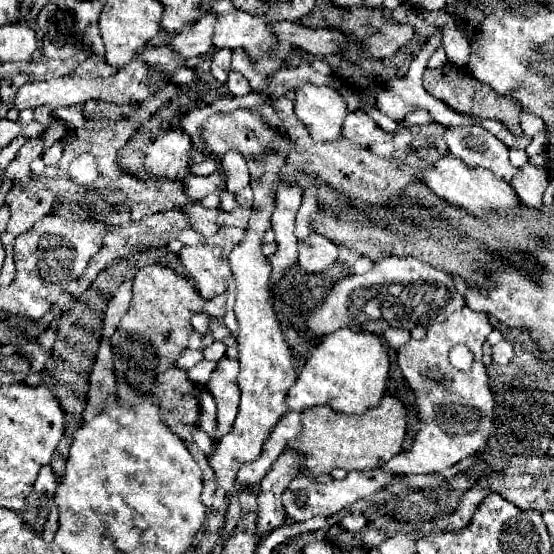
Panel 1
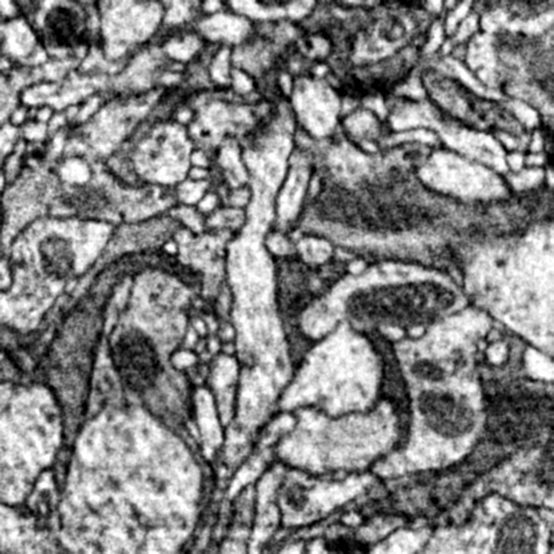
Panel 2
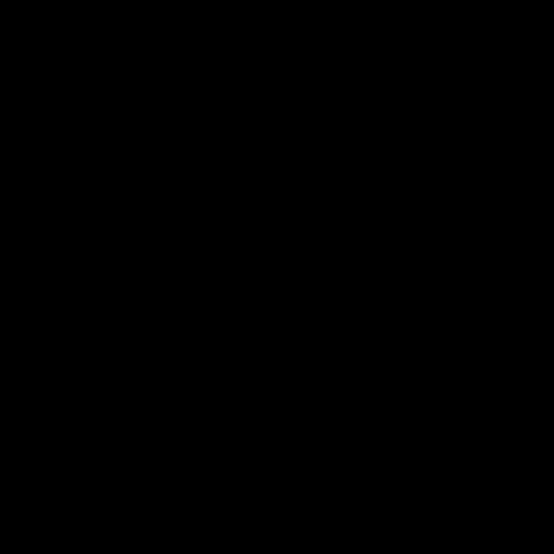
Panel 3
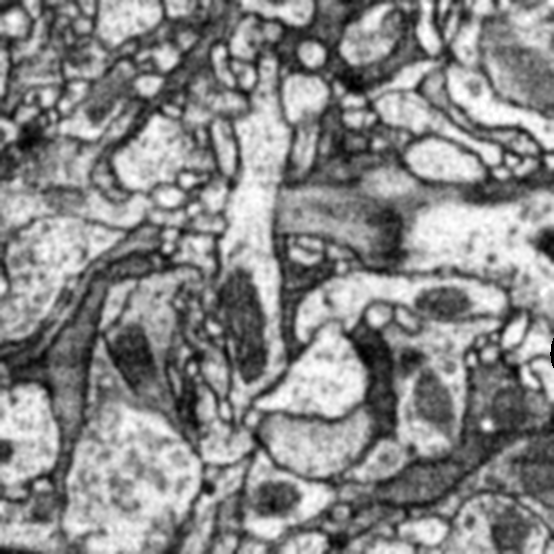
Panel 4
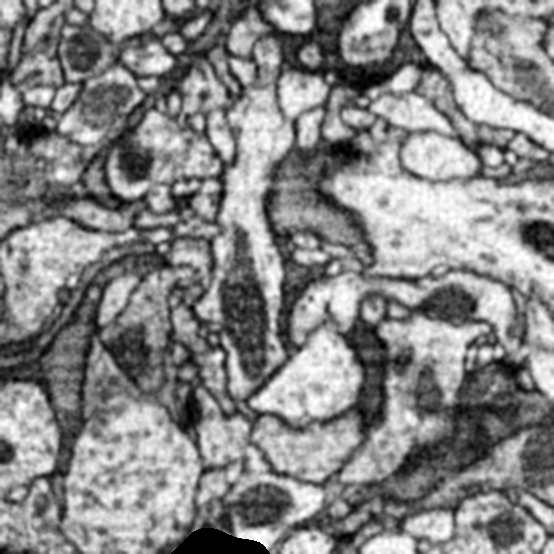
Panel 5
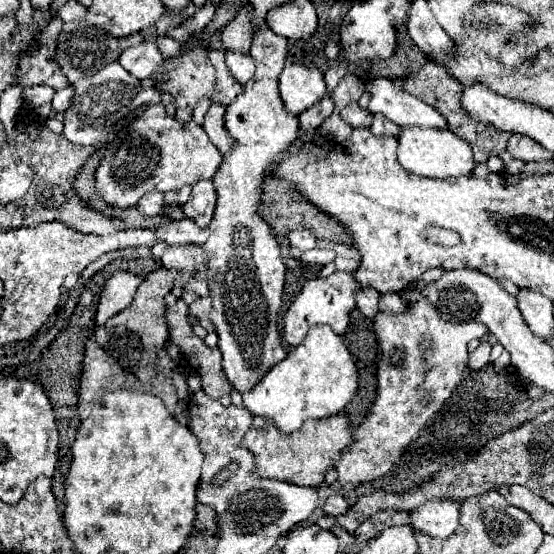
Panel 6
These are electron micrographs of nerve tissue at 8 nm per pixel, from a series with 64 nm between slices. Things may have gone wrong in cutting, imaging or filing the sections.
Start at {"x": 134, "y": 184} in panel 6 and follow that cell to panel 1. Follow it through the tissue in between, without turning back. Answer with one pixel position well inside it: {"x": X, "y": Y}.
{"x": 168, "y": 156}

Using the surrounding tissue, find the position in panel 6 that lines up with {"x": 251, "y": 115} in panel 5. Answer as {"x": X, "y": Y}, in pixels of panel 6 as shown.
{"x": 251, "y": 115}

